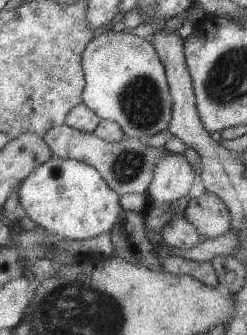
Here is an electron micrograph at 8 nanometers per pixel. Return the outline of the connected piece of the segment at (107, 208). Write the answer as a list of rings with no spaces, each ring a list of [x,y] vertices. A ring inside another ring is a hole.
[[[56,155],[26,178],[18,191],[19,209],[32,221],[58,238],[76,241],[111,233],[123,213],[120,197],[92,165]]]

